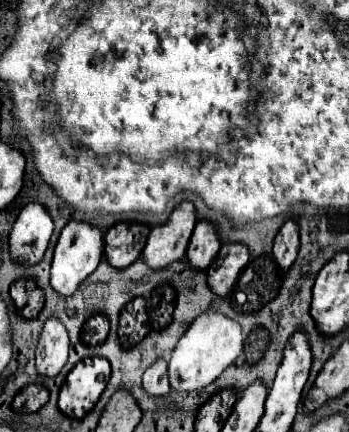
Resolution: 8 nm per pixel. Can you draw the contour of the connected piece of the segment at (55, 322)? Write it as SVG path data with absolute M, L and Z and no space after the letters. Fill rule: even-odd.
M55 316L47 318L39 344L37 344L37 370L45 376L57 376L57 372L67 362L67 350L69 350L69 334L63 322Z

